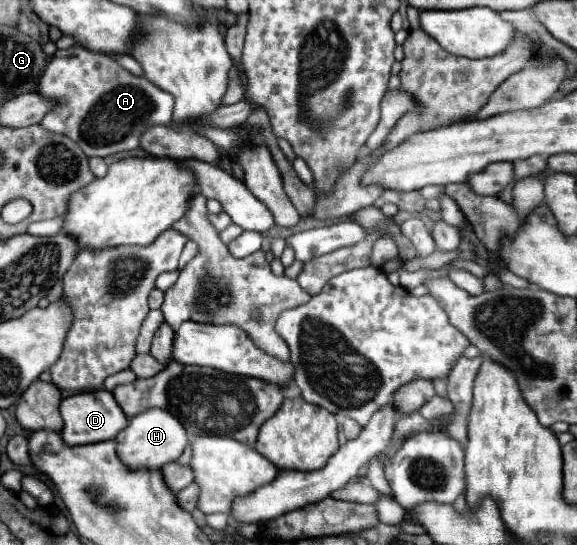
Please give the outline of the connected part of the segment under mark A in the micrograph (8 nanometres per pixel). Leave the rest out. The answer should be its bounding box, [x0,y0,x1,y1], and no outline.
[38,45,172,157]

